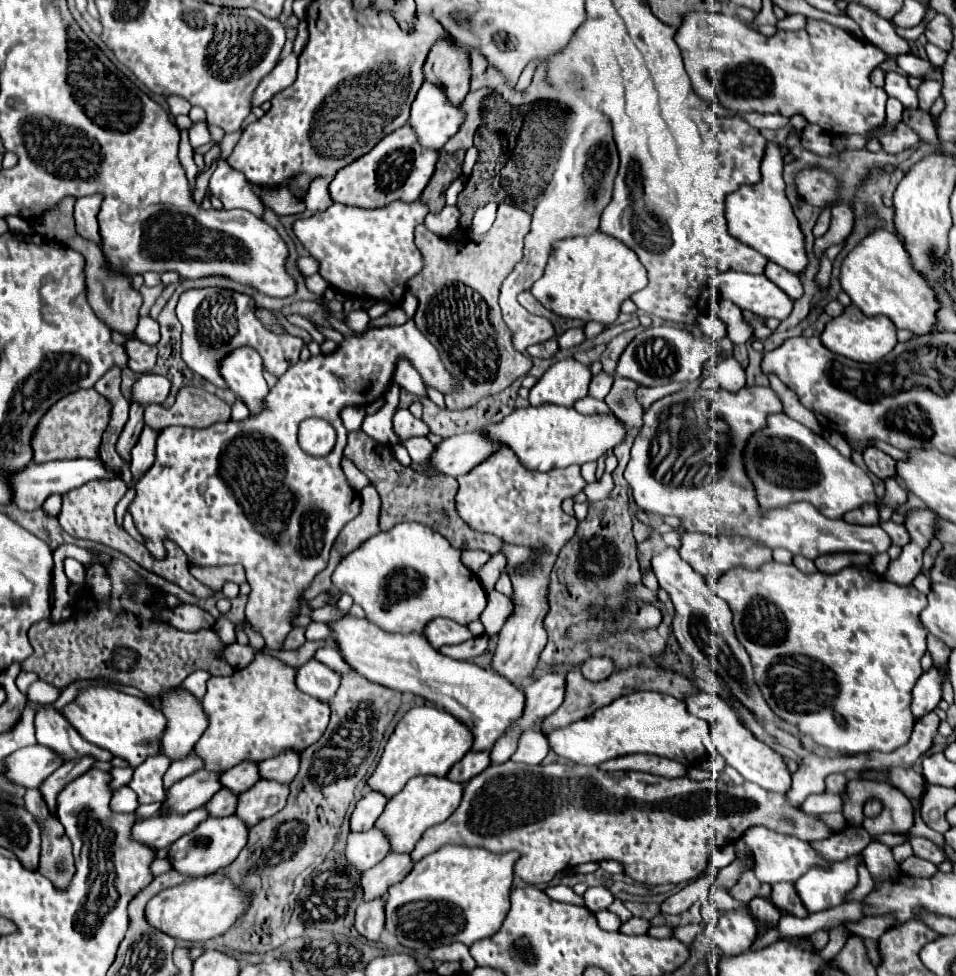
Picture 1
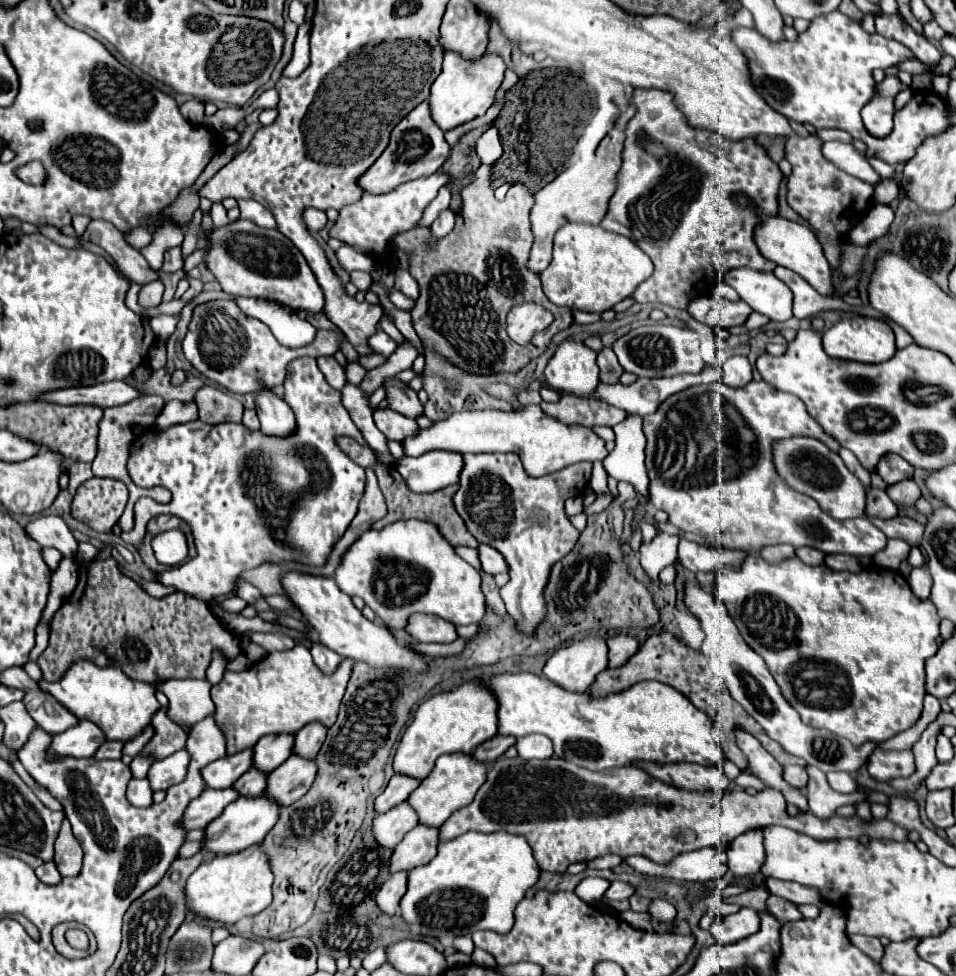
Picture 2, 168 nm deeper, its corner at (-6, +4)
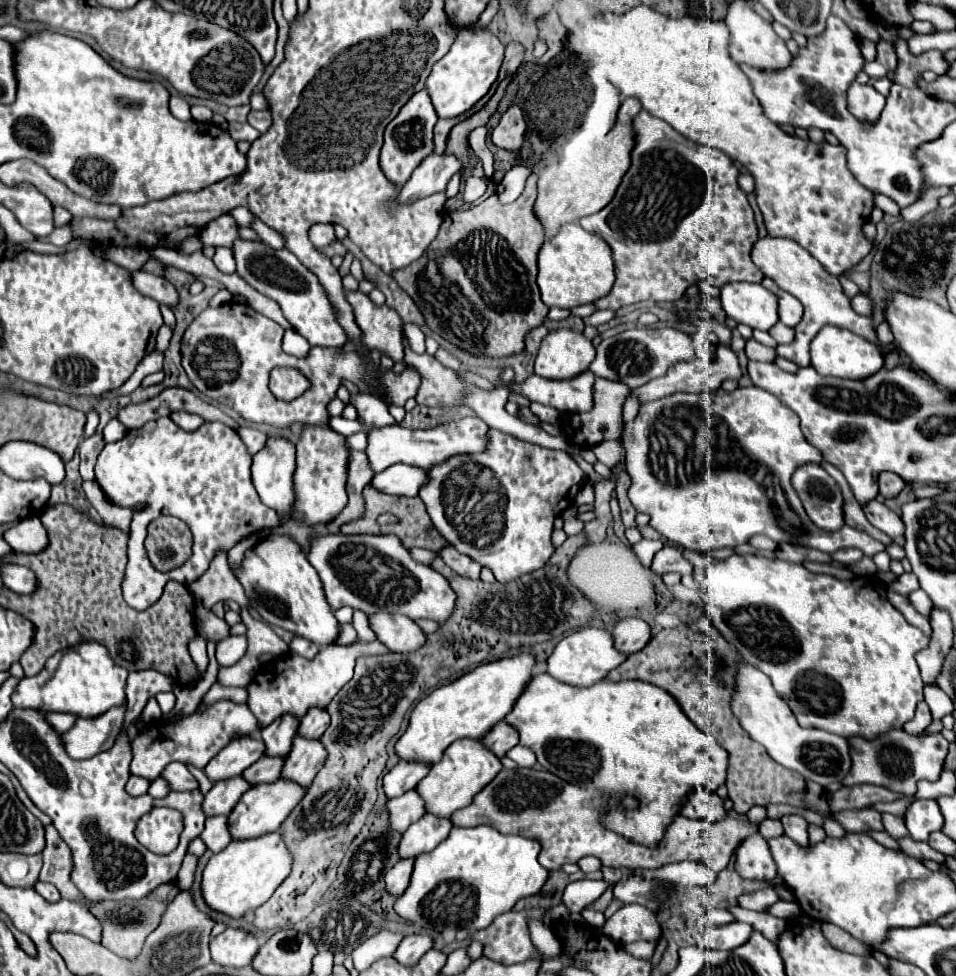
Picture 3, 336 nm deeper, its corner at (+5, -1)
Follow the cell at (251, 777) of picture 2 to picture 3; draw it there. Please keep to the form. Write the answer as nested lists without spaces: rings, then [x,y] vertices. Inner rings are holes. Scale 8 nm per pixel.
[[[263,755],[263,759],[259,759],[249,769],[243,771],[243,777],[251,785],[271,783],[271,781],[279,779],[279,775],[283,771],[283,763],[285,763],[285,757],[269,757],[269,755]]]

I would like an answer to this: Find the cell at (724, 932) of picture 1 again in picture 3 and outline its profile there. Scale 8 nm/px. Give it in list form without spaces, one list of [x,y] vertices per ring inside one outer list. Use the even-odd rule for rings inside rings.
[[[733,921],[723,927],[705,927],[699,937],[699,947],[705,949],[735,949],[751,937],[753,929],[747,923]]]

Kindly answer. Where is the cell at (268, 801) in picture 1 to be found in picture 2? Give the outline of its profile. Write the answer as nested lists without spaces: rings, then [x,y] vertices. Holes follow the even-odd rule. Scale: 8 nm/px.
[[[290,756],[286,762],[282,762],[282,766],[268,774],[264,796],[276,800],[276,804],[280,806],[290,806],[310,790],[314,774],[314,760]]]

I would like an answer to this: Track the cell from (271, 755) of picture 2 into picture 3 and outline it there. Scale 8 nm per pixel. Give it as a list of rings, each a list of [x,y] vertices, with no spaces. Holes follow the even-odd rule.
[[[283,715],[271,725],[261,729],[261,739],[265,741],[265,755],[287,755],[291,751],[291,741],[299,729],[299,717]]]

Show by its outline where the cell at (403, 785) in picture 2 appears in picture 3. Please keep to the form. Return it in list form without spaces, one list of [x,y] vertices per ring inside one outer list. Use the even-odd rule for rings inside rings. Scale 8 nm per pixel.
[[[399,761],[385,777],[383,777],[383,789],[387,797],[399,797],[403,791],[409,791],[411,787],[417,787],[417,783],[429,773],[431,765],[421,761]]]

